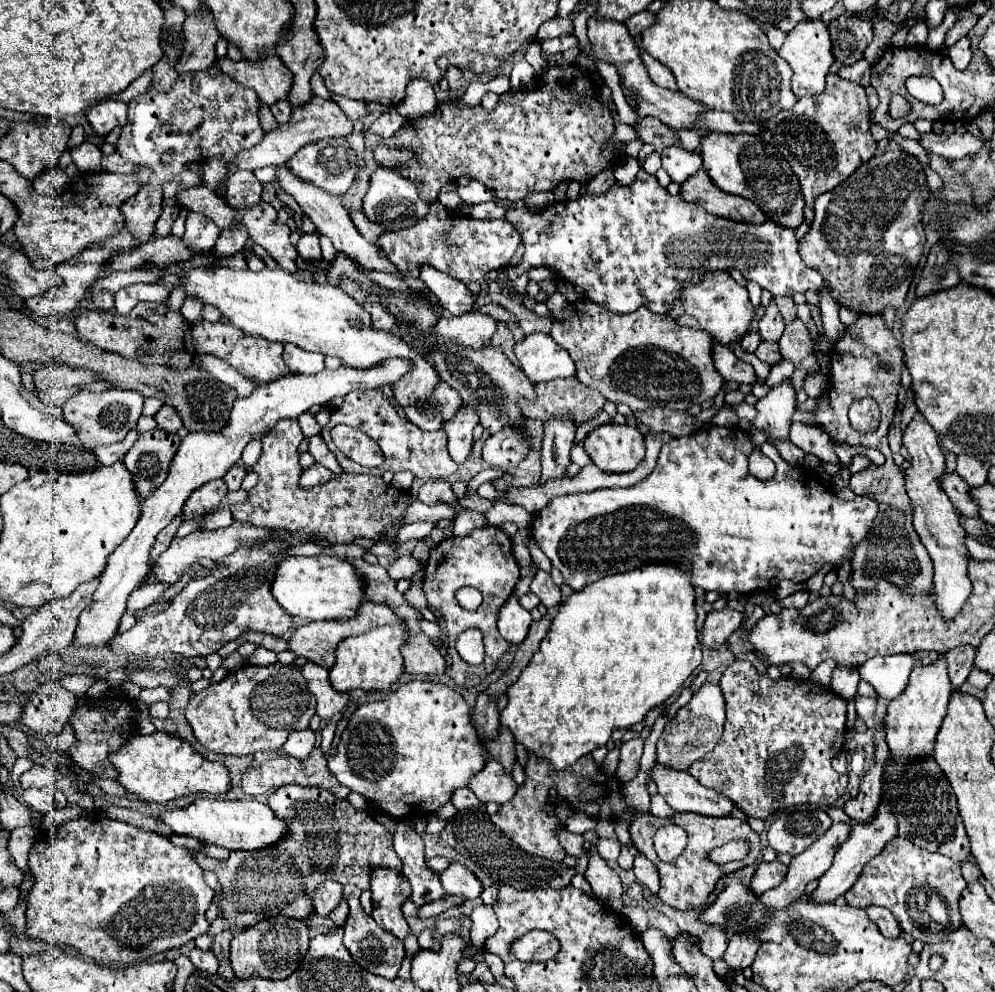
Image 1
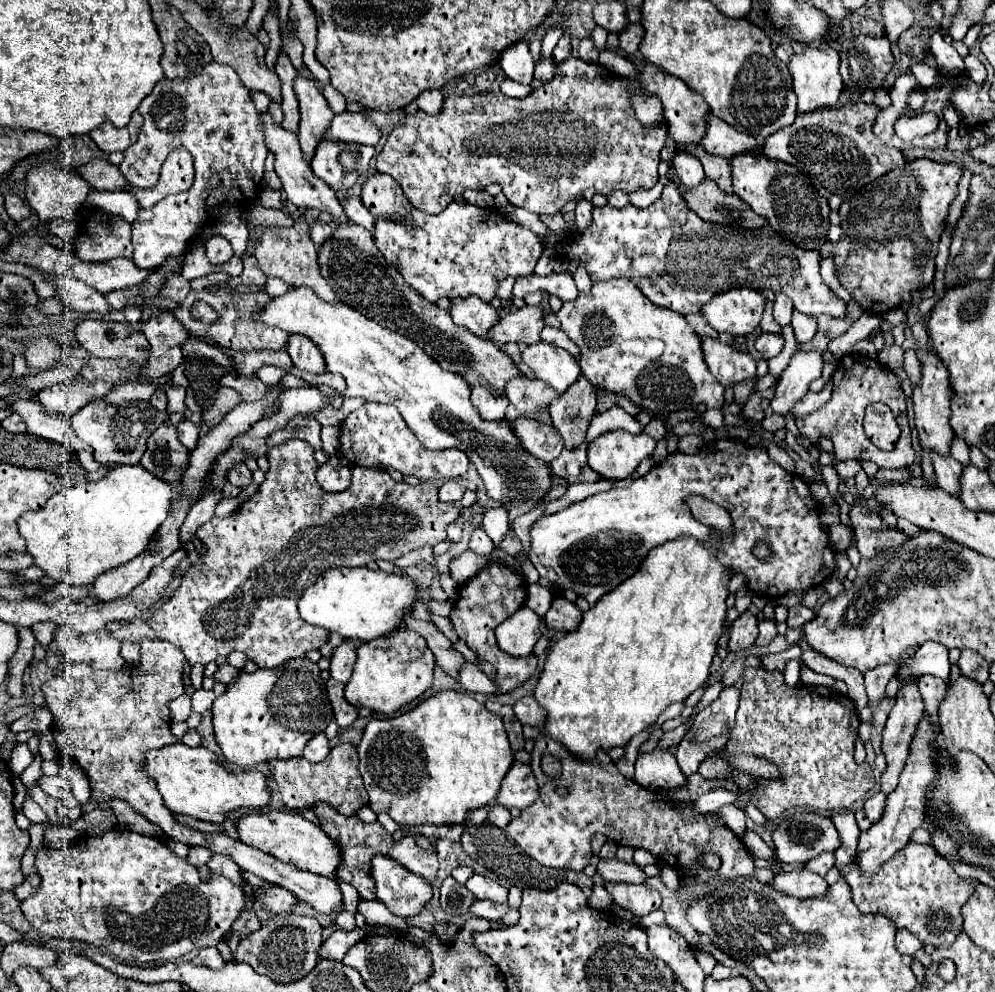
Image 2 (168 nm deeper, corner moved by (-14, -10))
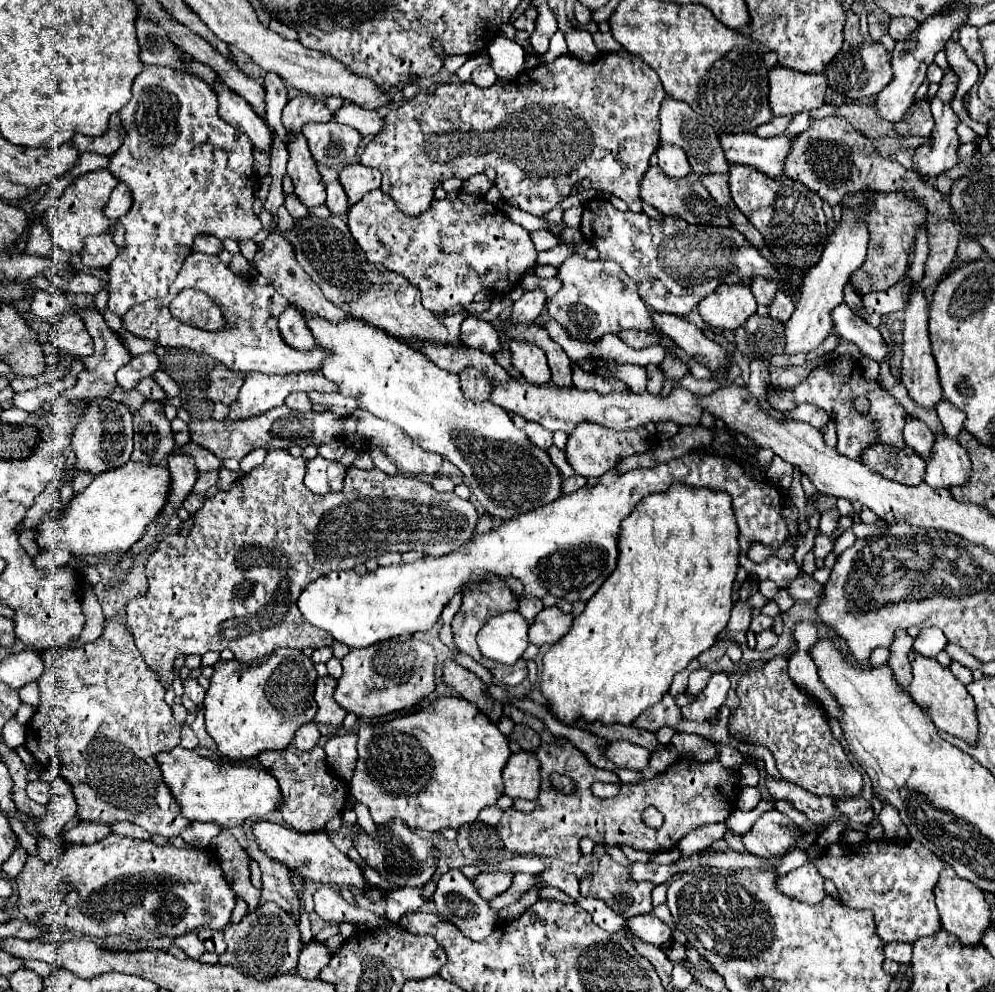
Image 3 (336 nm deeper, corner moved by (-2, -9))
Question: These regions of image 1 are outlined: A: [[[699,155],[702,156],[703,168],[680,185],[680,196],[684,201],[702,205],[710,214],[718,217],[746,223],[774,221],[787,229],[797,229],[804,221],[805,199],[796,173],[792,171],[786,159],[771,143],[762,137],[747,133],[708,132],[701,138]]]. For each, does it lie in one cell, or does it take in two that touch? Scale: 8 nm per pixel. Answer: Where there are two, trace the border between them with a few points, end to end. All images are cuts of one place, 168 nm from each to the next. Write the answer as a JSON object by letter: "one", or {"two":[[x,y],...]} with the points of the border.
{"A":{"two":[[703,167],[703,170],[721,190],[748,198],[760,209],[767,219]]}}

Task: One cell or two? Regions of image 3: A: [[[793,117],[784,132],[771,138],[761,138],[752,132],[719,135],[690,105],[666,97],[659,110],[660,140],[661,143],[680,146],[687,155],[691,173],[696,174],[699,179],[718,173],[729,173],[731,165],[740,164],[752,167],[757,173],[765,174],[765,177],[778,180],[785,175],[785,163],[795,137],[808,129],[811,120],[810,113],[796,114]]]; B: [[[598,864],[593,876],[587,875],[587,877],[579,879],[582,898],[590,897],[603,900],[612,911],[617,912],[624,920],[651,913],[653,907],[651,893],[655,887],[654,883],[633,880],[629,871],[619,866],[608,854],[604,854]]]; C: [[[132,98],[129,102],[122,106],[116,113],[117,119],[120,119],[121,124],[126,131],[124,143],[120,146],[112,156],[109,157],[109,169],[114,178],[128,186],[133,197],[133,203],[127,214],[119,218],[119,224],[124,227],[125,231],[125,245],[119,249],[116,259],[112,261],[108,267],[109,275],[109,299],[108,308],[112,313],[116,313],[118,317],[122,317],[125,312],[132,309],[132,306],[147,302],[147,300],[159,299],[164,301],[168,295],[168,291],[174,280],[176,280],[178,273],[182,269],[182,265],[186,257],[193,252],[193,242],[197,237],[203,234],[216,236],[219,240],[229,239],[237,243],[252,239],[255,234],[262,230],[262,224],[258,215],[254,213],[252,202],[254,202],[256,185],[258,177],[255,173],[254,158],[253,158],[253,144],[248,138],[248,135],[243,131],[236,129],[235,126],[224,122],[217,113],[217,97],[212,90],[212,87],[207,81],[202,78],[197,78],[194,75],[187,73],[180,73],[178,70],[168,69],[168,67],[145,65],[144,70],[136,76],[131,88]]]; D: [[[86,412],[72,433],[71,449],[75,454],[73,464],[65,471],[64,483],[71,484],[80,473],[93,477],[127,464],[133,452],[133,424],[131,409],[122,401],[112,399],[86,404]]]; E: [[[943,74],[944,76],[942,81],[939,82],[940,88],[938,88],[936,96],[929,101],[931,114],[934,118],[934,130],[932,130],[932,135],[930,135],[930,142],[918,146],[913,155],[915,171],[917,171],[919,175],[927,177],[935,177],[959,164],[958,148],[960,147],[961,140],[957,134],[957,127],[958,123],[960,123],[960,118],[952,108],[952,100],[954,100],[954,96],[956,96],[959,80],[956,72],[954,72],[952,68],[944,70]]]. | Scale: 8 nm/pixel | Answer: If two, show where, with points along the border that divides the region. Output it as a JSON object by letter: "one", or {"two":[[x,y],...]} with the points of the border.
{"A":{"two":[[719,135],[718,138],[724,156],[730,165]]},"B":"one","C":"one","D":"one","E":"one"}

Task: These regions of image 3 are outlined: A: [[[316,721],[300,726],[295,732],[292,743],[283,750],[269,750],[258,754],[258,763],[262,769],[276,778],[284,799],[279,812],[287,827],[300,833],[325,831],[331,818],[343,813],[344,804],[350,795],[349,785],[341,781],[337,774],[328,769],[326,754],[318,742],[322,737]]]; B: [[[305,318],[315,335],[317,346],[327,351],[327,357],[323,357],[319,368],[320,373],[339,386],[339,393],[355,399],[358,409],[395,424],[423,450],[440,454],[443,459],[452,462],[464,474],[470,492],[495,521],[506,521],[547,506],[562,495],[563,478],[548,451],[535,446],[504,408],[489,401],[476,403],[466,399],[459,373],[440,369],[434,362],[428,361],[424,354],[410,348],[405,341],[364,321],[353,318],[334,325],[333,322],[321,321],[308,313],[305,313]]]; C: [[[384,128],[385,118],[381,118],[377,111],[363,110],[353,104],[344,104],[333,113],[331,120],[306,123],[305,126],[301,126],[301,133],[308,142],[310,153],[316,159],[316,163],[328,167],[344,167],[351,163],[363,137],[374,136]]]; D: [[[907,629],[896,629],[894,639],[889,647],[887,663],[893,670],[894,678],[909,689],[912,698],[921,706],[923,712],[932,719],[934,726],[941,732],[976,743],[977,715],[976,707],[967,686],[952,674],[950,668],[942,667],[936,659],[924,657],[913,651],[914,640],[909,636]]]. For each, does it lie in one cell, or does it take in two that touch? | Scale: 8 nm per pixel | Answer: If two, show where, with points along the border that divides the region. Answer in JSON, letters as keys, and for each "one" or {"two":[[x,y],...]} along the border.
{"A":{"two":[[291,745],[297,749],[311,749],[317,745]]},"B":"one","C":{"two":[[333,116],[339,123],[355,128],[363,136]]},"D":{"two":[[912,651],[907,654],[911,668],[909,688]]}}

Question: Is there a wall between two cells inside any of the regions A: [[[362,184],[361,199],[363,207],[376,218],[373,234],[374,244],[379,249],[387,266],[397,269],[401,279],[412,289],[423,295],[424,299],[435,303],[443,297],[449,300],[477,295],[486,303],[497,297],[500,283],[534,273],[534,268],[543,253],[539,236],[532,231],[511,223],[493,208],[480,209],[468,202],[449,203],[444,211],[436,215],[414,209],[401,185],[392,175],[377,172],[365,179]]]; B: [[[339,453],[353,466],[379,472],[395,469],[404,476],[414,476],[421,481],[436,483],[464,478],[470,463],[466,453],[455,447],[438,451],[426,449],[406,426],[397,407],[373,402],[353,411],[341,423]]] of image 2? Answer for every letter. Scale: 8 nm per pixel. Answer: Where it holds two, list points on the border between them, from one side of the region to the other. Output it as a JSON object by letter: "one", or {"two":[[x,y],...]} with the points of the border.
{"A":{"two":[[414,209],[404,223],[394,222],[383,217],[376,218]]},"B":"one"}

